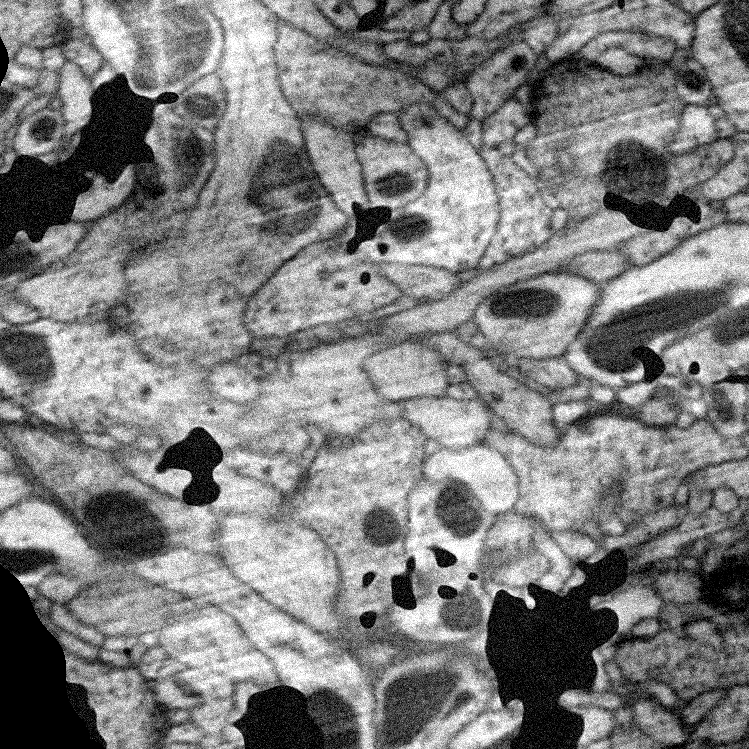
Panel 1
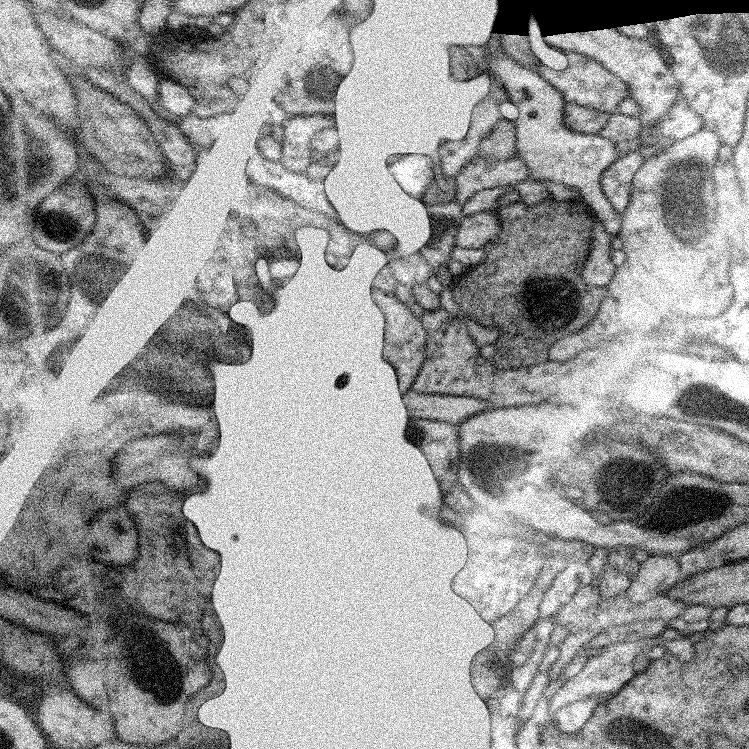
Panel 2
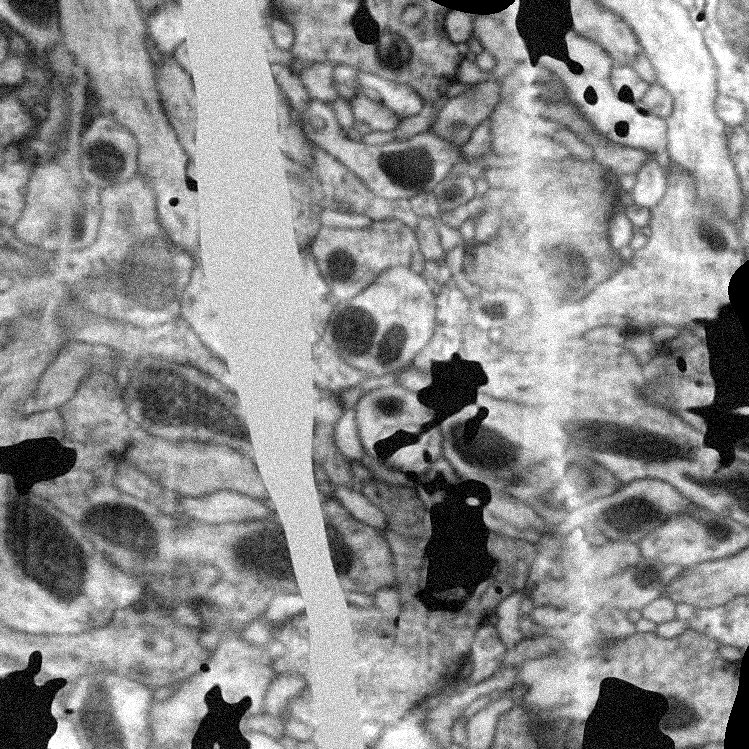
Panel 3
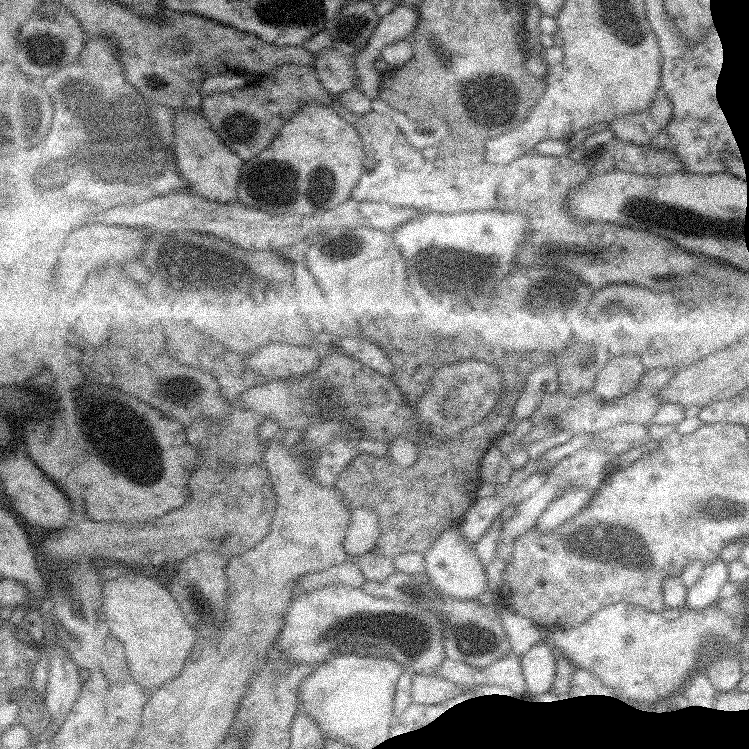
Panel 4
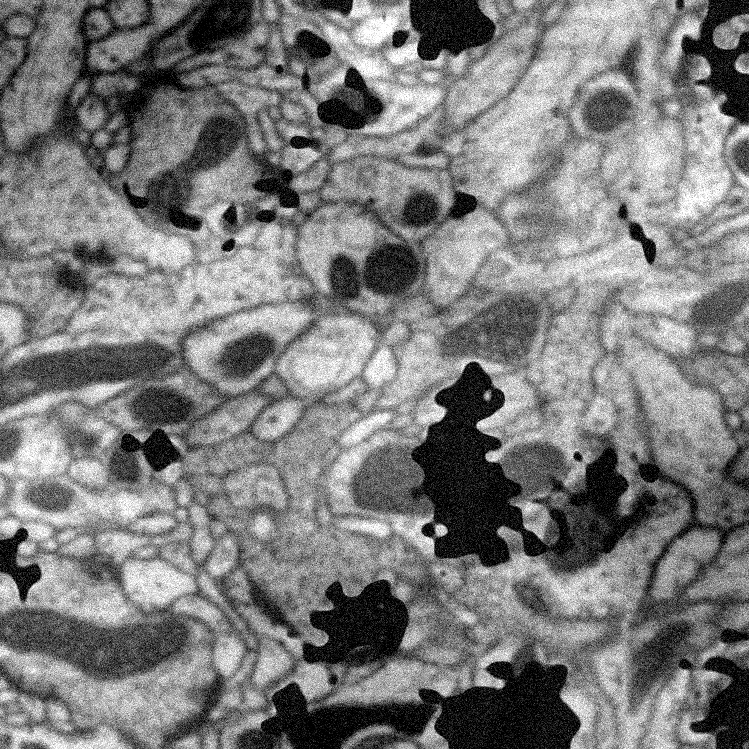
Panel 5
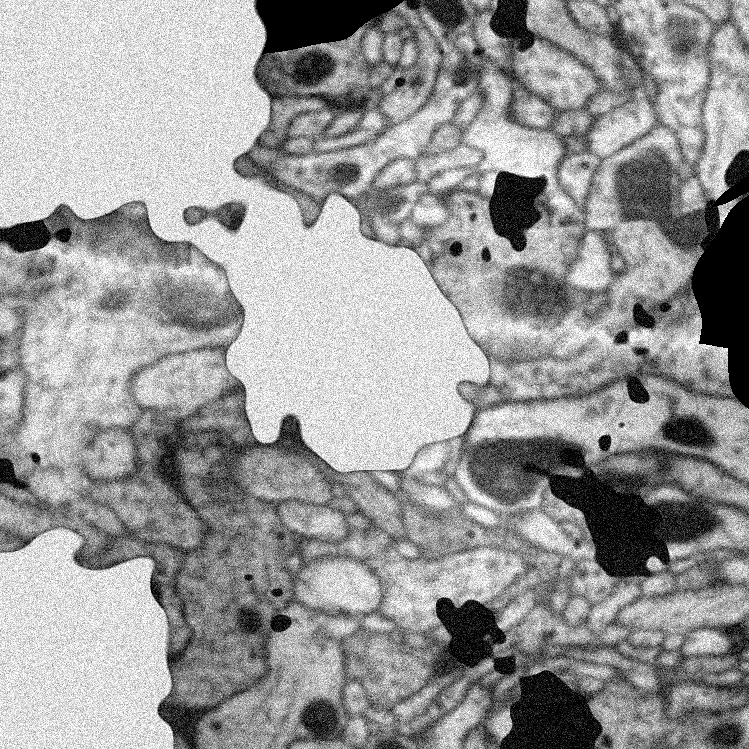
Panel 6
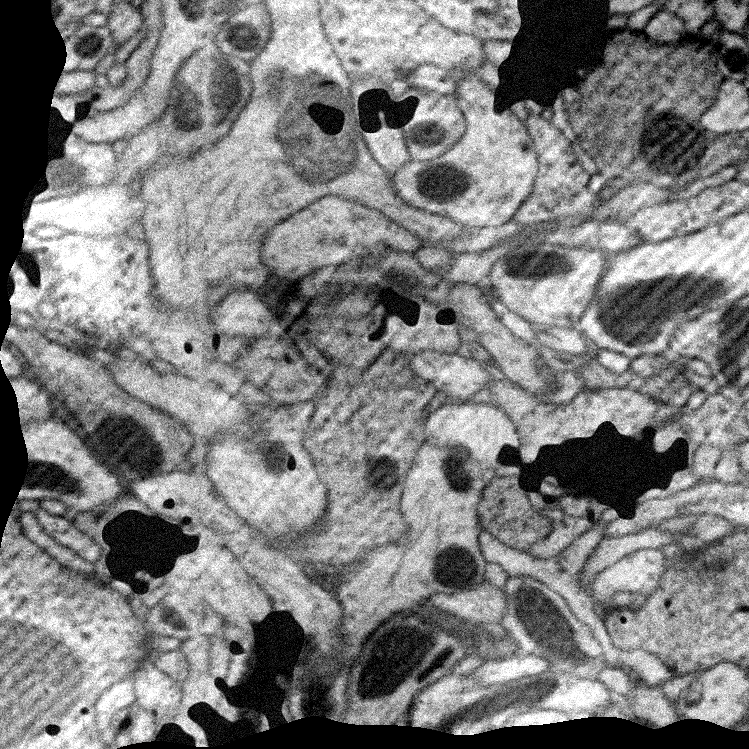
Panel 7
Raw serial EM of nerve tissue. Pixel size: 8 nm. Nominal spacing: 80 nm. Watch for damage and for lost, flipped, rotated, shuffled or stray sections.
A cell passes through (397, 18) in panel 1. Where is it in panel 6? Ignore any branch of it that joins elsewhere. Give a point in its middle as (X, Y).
(311, 125)

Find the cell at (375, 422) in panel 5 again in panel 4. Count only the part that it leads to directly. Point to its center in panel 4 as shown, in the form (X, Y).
(363, 350)

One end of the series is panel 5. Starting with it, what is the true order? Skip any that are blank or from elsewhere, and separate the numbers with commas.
5, 3, 4, 2, 6, 7, 1

